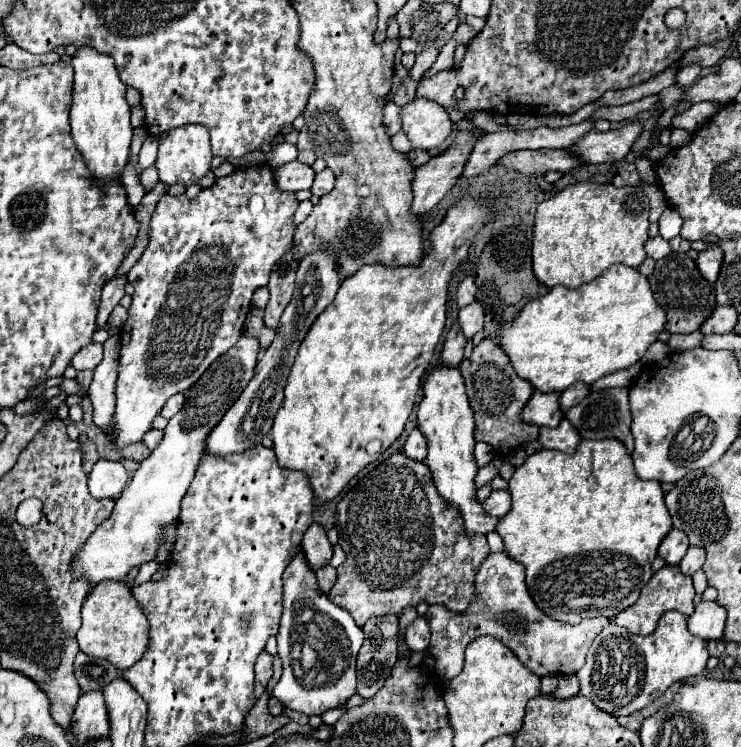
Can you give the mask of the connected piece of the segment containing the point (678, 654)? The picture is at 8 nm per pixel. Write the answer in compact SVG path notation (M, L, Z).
M668 611L662 615L656 631L652 635L610 635L610 625L596 637L592 643L584 667L576 673L580 679L580 695L588 697L598 709L604 709L606 713L614 717L632 715L640 709L644 709L648 703L658 699L672 683L684 681L688 677L696 677L704 671L708 661L706 641L692 635L686 629L686 617L678 611Z

